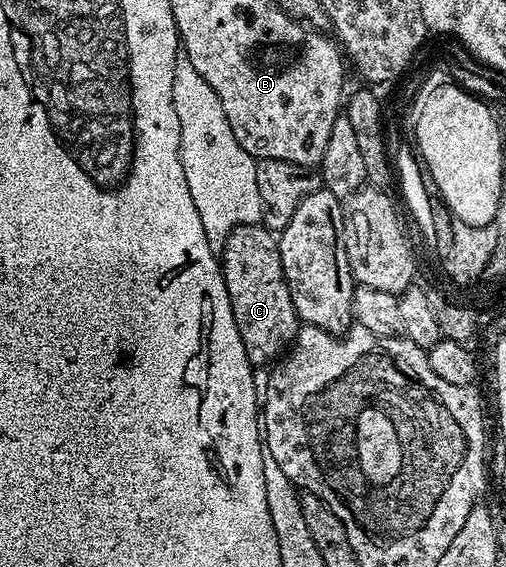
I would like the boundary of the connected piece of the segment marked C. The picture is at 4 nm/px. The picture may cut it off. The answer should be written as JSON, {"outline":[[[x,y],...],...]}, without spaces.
{"outline":[[[244,223],[226,237],[219,251],[221,272],[227,285],[235,325],[239,329],[239,337],[243,337],[247,357],[250,363],[254,365],[269,362],[269,364],[272,364],[296,339],[299,330],[297,310],[295,310],[291,301],[291,293],[283,273],[283,261],[277,248],[277,241],[278,236],[268,227],[256,223]]]}

